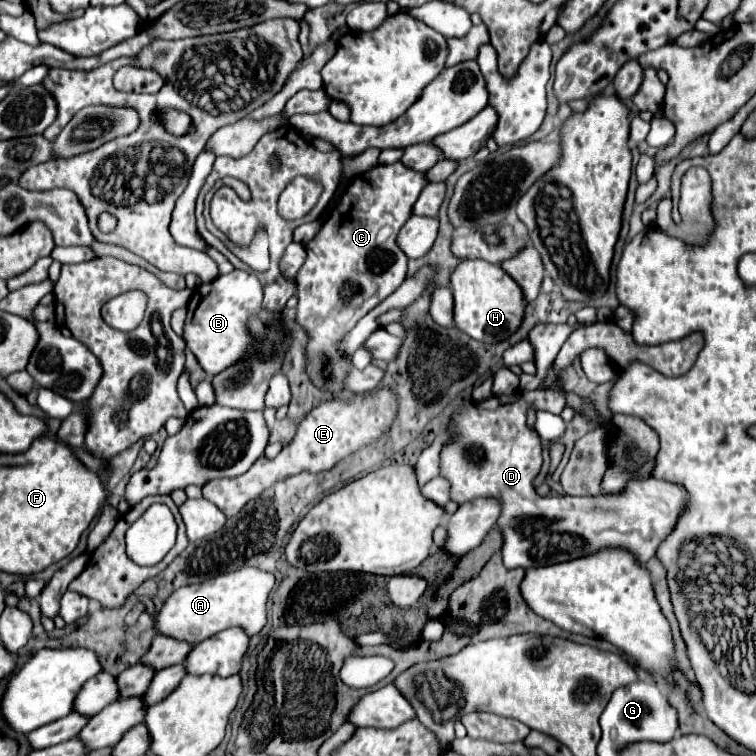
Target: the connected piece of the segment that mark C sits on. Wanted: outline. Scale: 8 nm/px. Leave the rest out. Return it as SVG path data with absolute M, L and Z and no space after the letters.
M401 162L395 164L377 164L369 172L355 176L349 184L337 206L331 210L329 218L323 222L321 232L305 246L307 260L297 274L297 324L307 332L309 342L305 348L307 356L307 376L329 394L343 392L345 378L351 370L351 358L341 356L341 340L355 328L359 318L363 318L369 310L381 304L389 294L393 294L399 284L407 276L409 258L401 252L397 244L397 232L405 226L405 222L413 216L413 204L417 196L423 192L429 180L425 180L425 172L417 172L407 168Z

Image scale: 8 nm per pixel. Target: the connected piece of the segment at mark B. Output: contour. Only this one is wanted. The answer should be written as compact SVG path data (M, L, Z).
M233 270L231 274L219 276L211 284L201 284L197 288L187 308L183 338L187 342L187 348L193 350L199 364L209 376L219 374L221 370L235 364L251 348L257 346L245 322L251 314L261 316L261 300L263 300L263 290L257 276L241 270Z

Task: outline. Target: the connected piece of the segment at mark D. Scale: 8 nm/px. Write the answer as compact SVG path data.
M545 388L543 390L519 390L507 398L489 398L479 404L463 402L463 406L453 414L453 428L457 432L457 440L441 452L441 476L451 482L451 500L455 502L471 502L477 496L493 496L501 498L503 512L497 522L497 528L503 532L503 562L507 568L535 568L557 562L567 562L579 556L587 556L605 546L621 546L629 548L641 564L651 560L657 554L657 548L669 536L685 504L689 502L689 494L681 484L669 480L635 480L627 484L625 492L597 498L543 498L535 492L533 480L541 472L543 466L543 446L541 438L535 430L527 426L527 410L537 406L537 410L551 410L553 414L561 414L565 408L565 396L562 392Z

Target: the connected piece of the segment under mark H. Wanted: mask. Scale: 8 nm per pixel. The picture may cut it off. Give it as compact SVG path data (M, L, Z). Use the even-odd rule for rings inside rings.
M463 260L451 274L451 288L455 298L455 326L483 344L499 344L507 340L525 318L525 294L521 286L499 266L485 260Z

